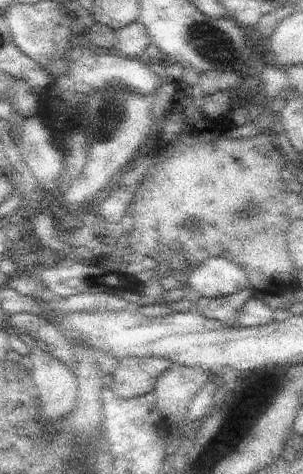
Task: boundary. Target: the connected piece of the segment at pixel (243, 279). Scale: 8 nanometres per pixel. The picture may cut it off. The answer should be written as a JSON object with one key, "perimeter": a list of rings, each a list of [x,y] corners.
{"perimeter":[[[210,257],[193,269],[186,284],[202,297],[223,297],[251,287],[250,279],[236,261],[226,257]]]}

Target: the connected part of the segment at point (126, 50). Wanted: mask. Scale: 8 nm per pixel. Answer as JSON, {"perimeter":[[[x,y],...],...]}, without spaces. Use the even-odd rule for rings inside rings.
{"perimeter":[[[139,20],[117,31],[117,37],[116,51],[128,58],[144,59],[146,48],[153,44],[148,28]]]}

